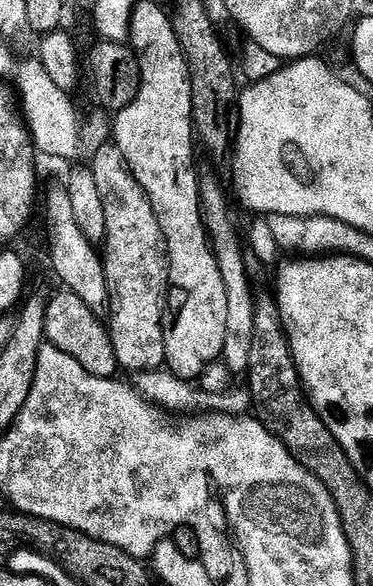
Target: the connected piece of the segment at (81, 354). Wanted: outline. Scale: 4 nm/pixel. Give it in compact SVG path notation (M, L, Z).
M59 289L54 299L46 302L46 337L58 350L68 353L90 374L114 378L119 373L118 356L110 339L107 323L71 290Z

